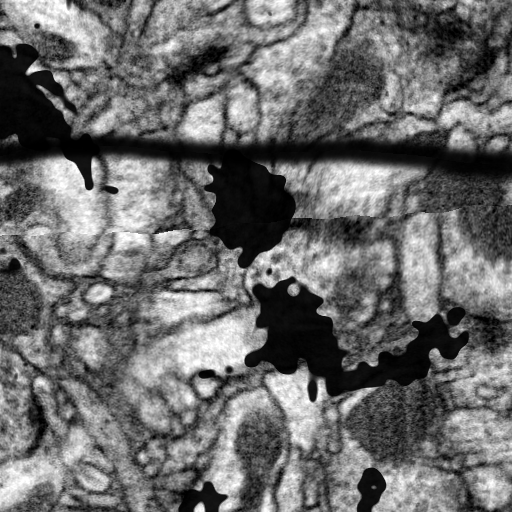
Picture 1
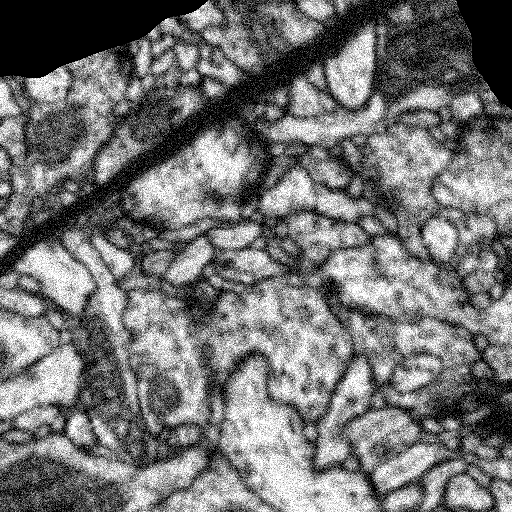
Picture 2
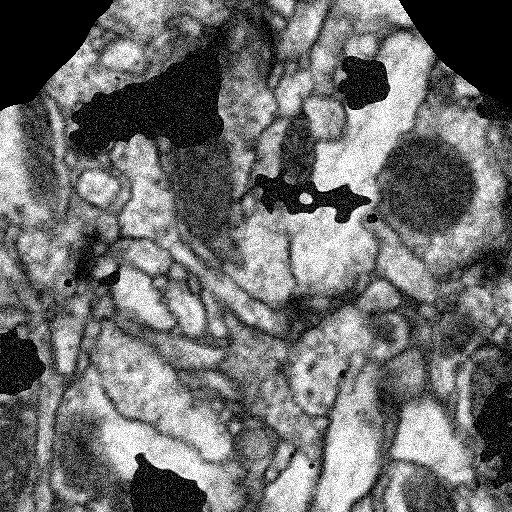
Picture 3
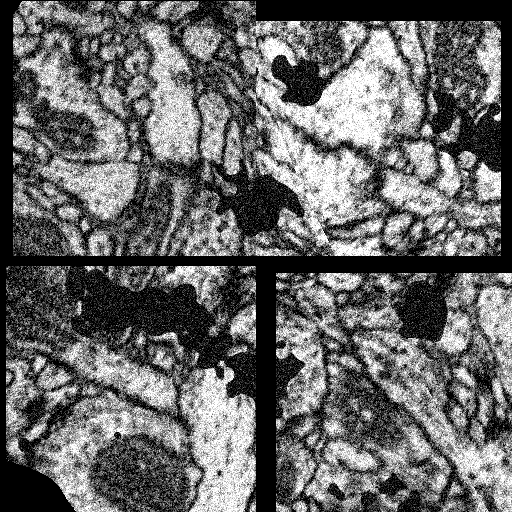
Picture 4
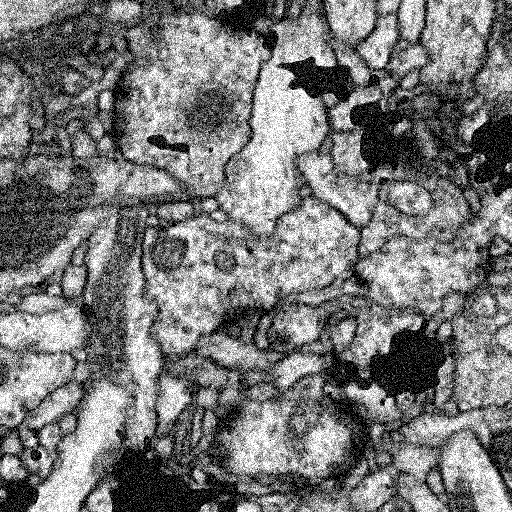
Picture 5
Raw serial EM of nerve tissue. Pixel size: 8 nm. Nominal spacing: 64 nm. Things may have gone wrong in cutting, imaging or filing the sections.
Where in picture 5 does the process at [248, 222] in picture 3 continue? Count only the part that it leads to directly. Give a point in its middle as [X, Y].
[311, 245]

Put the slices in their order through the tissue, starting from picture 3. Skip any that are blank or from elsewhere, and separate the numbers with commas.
3, 1, 4, 2, 5

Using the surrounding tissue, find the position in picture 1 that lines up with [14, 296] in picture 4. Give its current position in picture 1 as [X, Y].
[414, 428]

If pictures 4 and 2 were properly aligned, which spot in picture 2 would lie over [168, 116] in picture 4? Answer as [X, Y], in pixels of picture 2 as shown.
[57, 278]

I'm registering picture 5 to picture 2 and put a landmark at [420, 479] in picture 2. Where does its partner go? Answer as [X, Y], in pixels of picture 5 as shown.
[353, 89]

